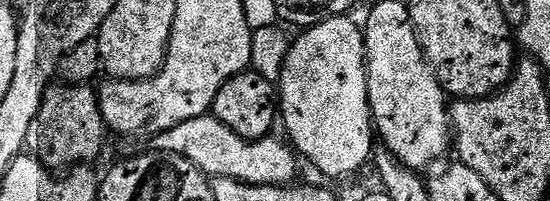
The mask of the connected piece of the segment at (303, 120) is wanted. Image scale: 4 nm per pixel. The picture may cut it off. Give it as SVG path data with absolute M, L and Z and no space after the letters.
M341 16L338 18L328 18L325 22L319 22L317 26L307 27L300 39L293 41L285 58L284 67L281 68L280 79L278 81L278 114L282 119L282 126L292 133L290 142L298 151L299 157L304 158L312 166L317 166L328 178L344 178L347 174L356 174L364 165L369 165L374 154L374 123L372 121L372 109L368 103L368 63L364 52L364 32L359 25L355 26L351 22L351 17Z

